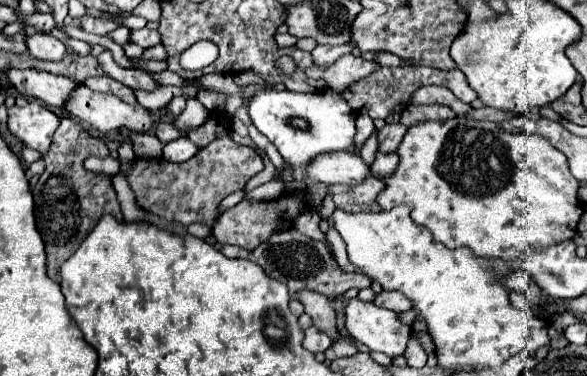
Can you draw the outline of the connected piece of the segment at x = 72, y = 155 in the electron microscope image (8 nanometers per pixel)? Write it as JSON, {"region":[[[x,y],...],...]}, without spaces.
{"region":[[[61,119],[61,123],[63,123],[63,133],[61,133],[63,137],[57,137],[59,133],[55,131],[53,143],[47,155],[43,157],[45,173],[39,177],[37,185],[33,187],[35,223],[47,251],[47,273],[55,281],[61,281],[59,277],[61,265],[79,249],[83,239],[97,225],[99,217],[113,215],[119,223],[125,223],[111,177],[87,171],[83,167],[83,161],[91,155],[93,157],[109,155],[105,143],[91,137],[79,123],[73,123],[69,119]]]}

